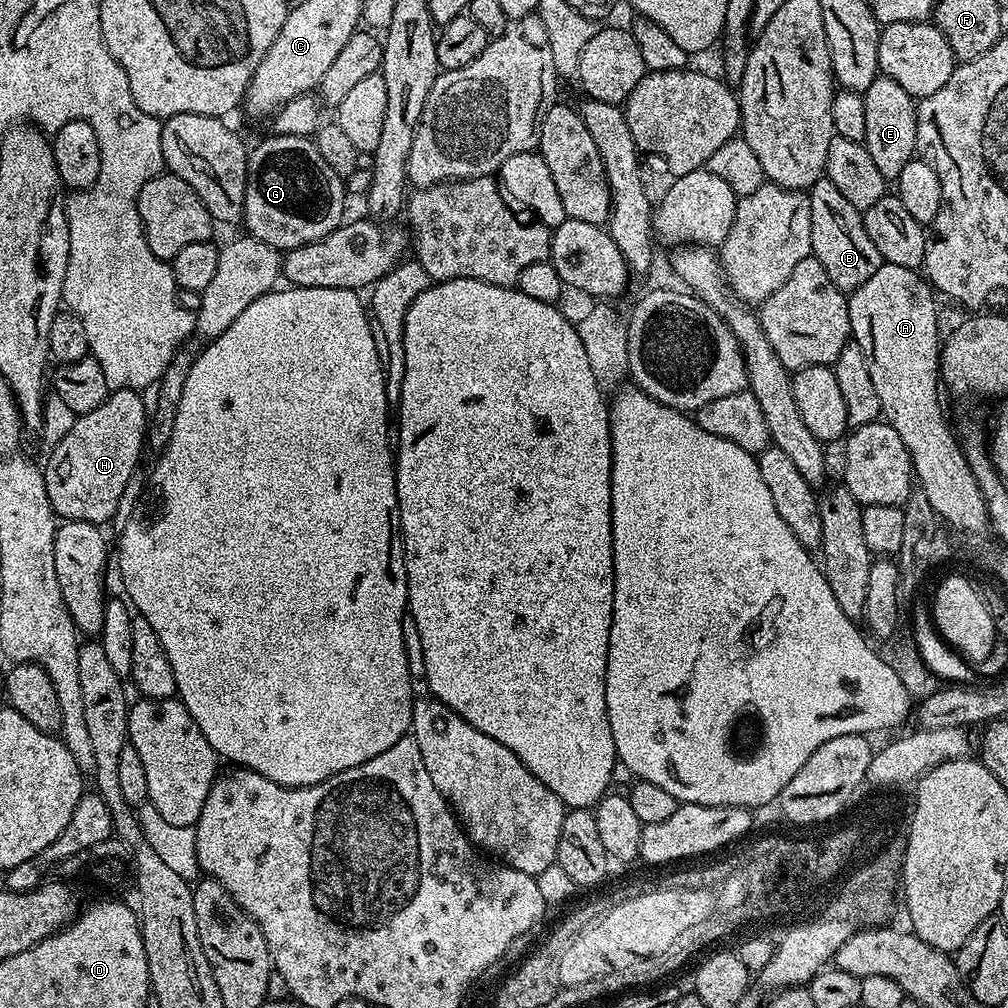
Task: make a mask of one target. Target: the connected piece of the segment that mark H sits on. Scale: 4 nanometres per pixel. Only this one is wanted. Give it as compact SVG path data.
M135 388L109 391L98 410L75 417L60 441L51 445L48 465L43 465L42 471L46 494L57 517L104 526L119 510L120 499L136 472L140 451L146 448L150 412L144 409L140 396L143 395Z

